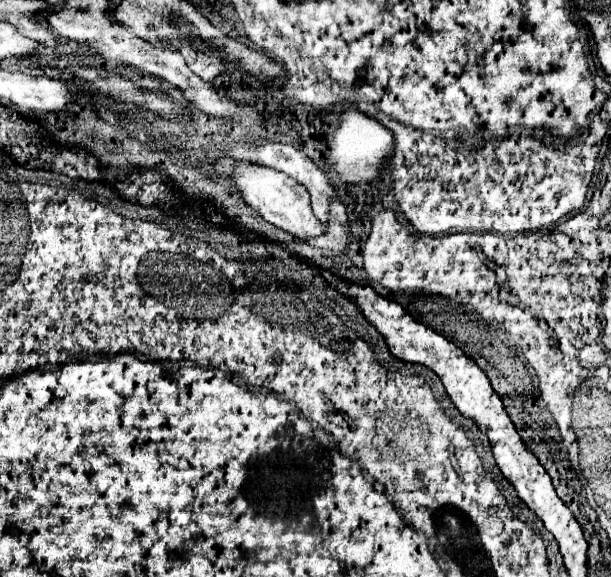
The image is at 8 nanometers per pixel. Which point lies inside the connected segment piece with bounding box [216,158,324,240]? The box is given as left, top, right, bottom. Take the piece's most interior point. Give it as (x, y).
(282, 201)

